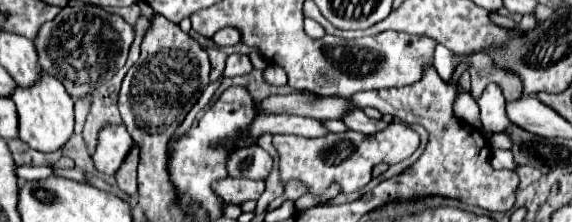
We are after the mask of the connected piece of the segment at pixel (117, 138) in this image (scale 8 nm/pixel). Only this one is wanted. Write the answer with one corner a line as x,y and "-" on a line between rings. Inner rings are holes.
107,126
99,132
99,144
93,154
95,168
103,174
115,174
131,152
133,140
129,138
125,126

